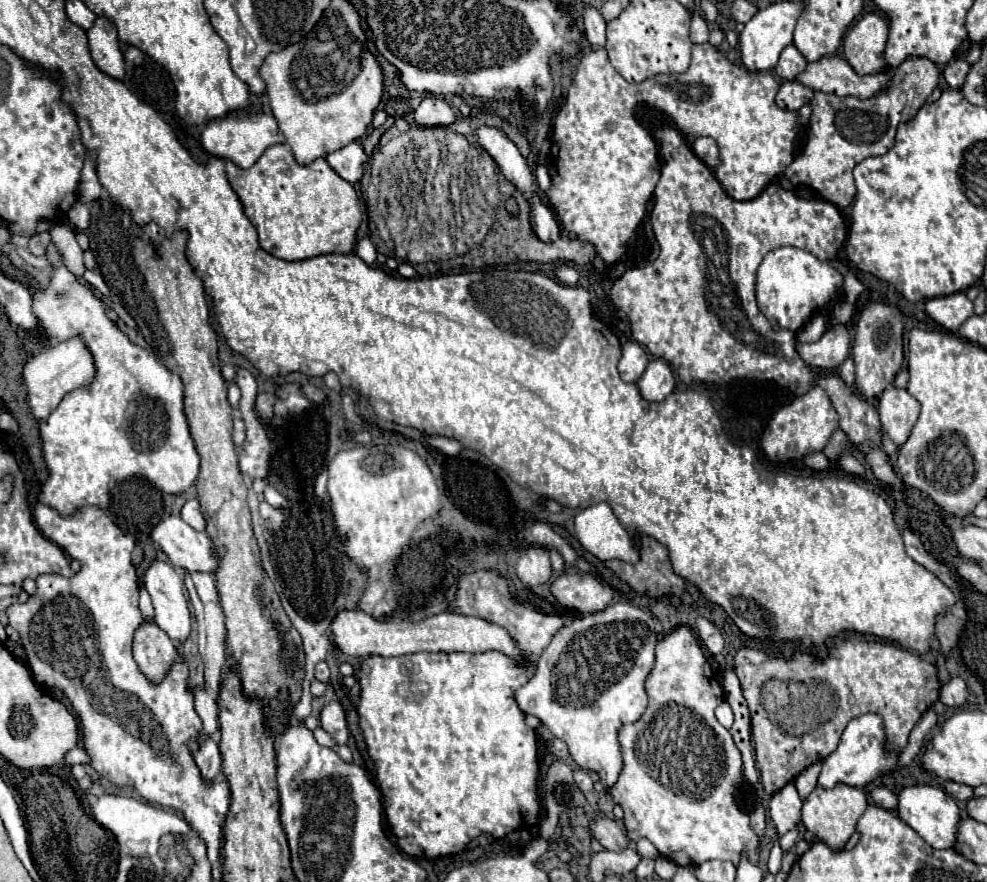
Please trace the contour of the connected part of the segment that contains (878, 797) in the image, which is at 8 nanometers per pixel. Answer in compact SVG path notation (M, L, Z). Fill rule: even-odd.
M875 787L871 791L871 797L877 805L889 809L889 811L897 811L897 795L893 791L889 791L887 787Z

